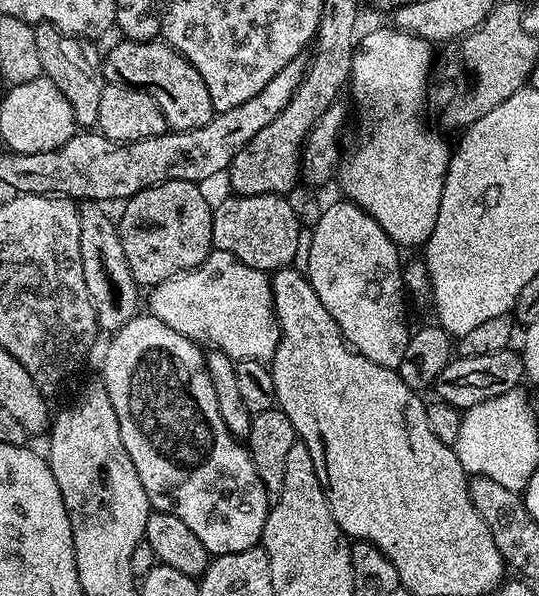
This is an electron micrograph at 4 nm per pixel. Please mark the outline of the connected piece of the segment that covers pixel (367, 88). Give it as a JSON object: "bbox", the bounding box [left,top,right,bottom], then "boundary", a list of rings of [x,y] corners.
{"bbox":[336,25,452,248],"boundary":[[[393,25],[387,27],[378,27],[375,31],[370,31],[366,36],[359,38],[356,43],[352,69],[350,70],[350,81],[348,91],[354,94],[354,99],[358,102],[358,136],[354,139],[354,148],[350,152],[341,156],[340,162],[336,168],[336,183],[342,186],[342,191],[349,202],[356,204],[364,213],[368,213],[388,233],[388,237],[393,243],[397,243],[399,248],[406,247],[421,248],[432,237],[432,229],[436,229],[436,213],[440,213],[440,197],[444,193],[444,177],[448,173],[450,156],[452,154],[451,144],[446,144],[428,124],[422,120],[422,106],[428,103],[428,87],[426,91],[426,82],[432,79],[432,64],[435,62],[435,52],[432,50],[432,44],[427,39],[421,39],[418,35],[413,35],[410,31],[399,31]]]}

